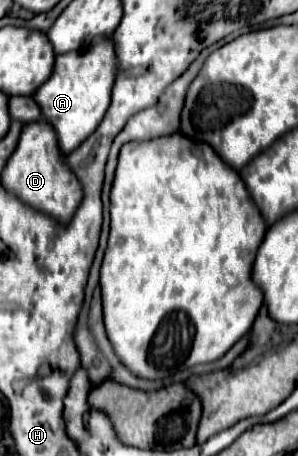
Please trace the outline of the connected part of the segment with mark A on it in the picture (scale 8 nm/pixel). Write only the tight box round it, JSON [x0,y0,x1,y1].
[33,38,117,154]

